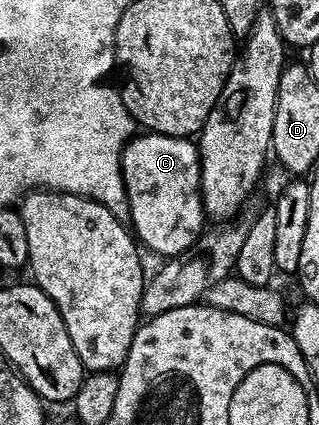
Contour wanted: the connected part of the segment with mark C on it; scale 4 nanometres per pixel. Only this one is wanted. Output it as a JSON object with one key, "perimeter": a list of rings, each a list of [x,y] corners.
{"perimeter":[[[151,131],[141,134],[129,140],[120,156],[132,216],[130,229],[145,250],[157,253],[160,259],[171,259],[187,253],[205,228],[204,200],[200,194],[200,150],[197,142],[187,137],[167,137]]]}

